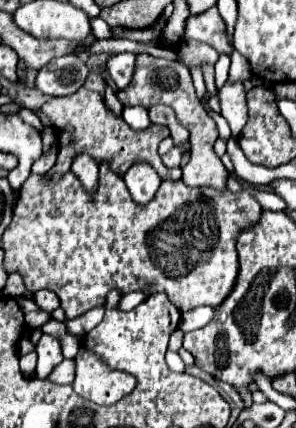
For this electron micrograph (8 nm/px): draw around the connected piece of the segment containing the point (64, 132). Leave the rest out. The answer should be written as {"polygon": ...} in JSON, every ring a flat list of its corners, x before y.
{"polygon":[[80,88,78,92,74,92,70,96,48,100,40,110,50,118,52,128,56,130,56,138,58,138,58,158,56,158,56,164,52,166,52,170,46,174,46,178,50,178,52,174,70,172,72,158,78,154,90,154,98,164,106,162,110,166,110,170,116,172,118,176,124,176,136,160,142,160,142,162,154,166,154,170,158,172,158,176,162,180,176,182,182,178,182,168,166,168,156,152,160,140,170,135,169,129,166,126,154,124,144,132,132,130,122,118,116,118,114,114,108,112,102,96,96,92]]}

